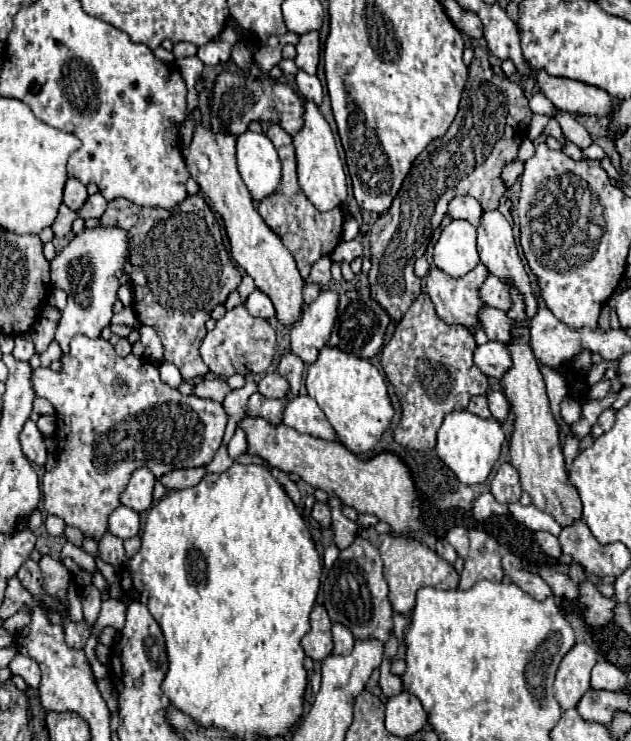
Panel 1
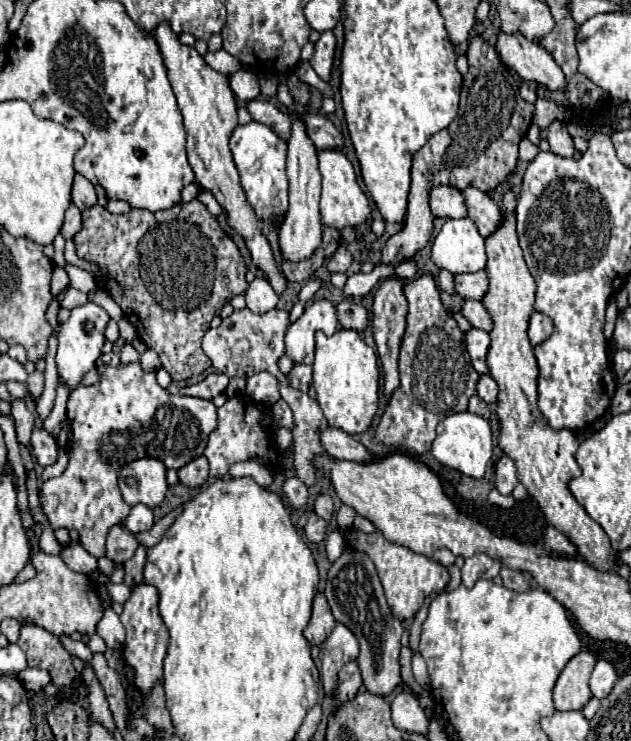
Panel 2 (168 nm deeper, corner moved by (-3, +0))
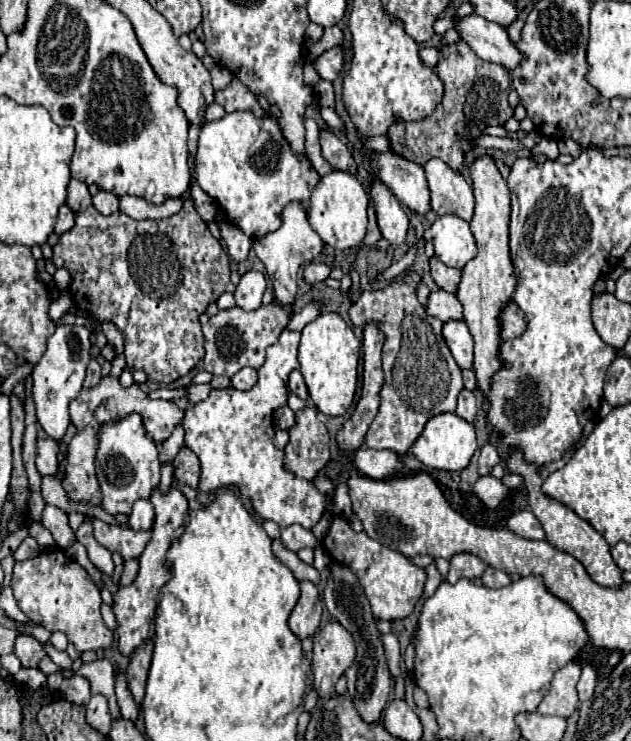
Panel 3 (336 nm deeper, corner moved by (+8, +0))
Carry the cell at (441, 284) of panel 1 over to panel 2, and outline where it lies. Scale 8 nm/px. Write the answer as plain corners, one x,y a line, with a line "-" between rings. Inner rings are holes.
440,270
438,276
436,276
436,284
442,292
450,294
450,296
456,296
456,288
454,288
454,276
448,272
448,270

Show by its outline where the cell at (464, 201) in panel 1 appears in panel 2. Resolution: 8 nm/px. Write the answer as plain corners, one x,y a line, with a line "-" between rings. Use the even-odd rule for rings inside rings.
438,186
430,192
430,208
438,218
466,218
468,208
464,208
464,196
450,186

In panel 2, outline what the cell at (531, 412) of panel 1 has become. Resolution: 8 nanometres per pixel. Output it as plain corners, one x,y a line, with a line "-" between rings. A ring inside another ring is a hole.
512,192
504,194
502,200
504,208
506,208
506,216
502,226
486,240
486,254
488,254
488,264
486,264
486,272
490,276
490,288
486,292
486,296
482,298
482,304
486,306
486,310
492,314
494,320
494,328
490,332
492,344
488,350
488,372
490,376
496,380
500,394
498,394
498,418
500,418
500,438
498,444
504,450
504,454
508,458
514,460
516,468
518,468
518,480
520,484
526,486
528,494
538,502
540,510
544,512
546,520
560,530
562,534
566,534
576,546
578,546
578,556
584,558
588,564
592,564
596,570
606,572
612,570
612,546
610,540
606,536
606,532
586,514
586,510
576,502
576,498
572,496
568,484
572,478
580,476
580,468
574,460
574,454
580,446
580,442
576,440
574,432
562,428
562,430
554,430
548,420
544,420
542,412
538,410
538,364
536,364
536,356
534,356
534,346
528,340
528,320
534,312
534,294
536,294
536,284
534,278
524,262
522,250
518,246
518,238
516,238
516,218
514,218
514,210
516,210
516,198

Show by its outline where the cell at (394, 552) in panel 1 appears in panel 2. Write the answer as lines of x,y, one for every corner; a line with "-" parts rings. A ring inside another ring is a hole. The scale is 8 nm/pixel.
350,528
348,544
358,552
366,552
374,560
378,576
380,576
384,592
386,592
388,606
398,620
406,620
406,622
412,620
414,614
418,612
418,608
422,606
424,598
430,596
432,592
442,592
450,582
450,574
448,574
446,566
442,566
440,562
436,562
424,554
416,554
404,546
388,542
380,530
366,534
356,528

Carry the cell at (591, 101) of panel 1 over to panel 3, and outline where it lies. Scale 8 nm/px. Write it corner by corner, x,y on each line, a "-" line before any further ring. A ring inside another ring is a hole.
469,14
465,18
457,18
453,28
481,60
501,64
507,70
513,70
521,62
521,52
499,24
493,24
477,14

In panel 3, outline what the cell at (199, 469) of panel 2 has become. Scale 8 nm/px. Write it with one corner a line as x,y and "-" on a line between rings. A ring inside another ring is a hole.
181,448
179,454
175,456
175,478
191,488
197,488
199,484
199,458
193,450
189,448

